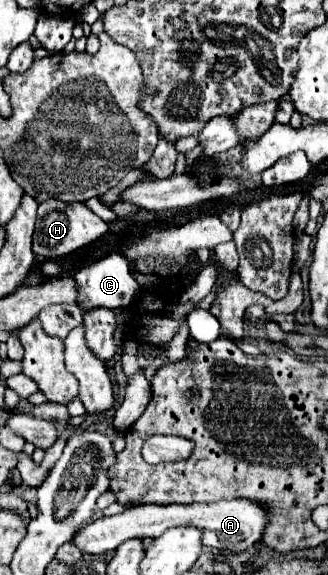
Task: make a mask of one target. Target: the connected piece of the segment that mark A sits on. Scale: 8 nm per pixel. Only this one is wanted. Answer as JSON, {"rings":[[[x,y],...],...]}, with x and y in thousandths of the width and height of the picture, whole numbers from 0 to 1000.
{"rings":[[[677,870],[677,873],[591,873],[591,877],[427,877],[409,880],[360,897],[335,901],[299,901],[256,915],[232,932],[226,946],[244,953],[256,963],[323,963],[329,957],[360,953],[378,939],[390,936],[482,936],[506,918],[524,915],[604,915],[622,918],[622,946],[677,953],[677,957],[707,957],[707,960],[738,960],[774,943],[799,936],[799,925],[817,911],[817,883],[750,870]]]}

